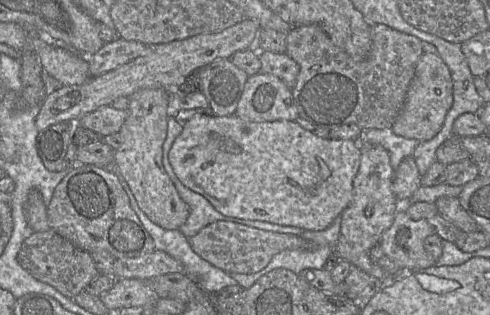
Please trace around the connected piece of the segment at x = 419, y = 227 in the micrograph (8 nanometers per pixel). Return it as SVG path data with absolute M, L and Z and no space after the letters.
M400 208L392 225L382 234L380 245L402 271L418 271L437 265L424 249L425 238L434 232L426 219L414 220Z

